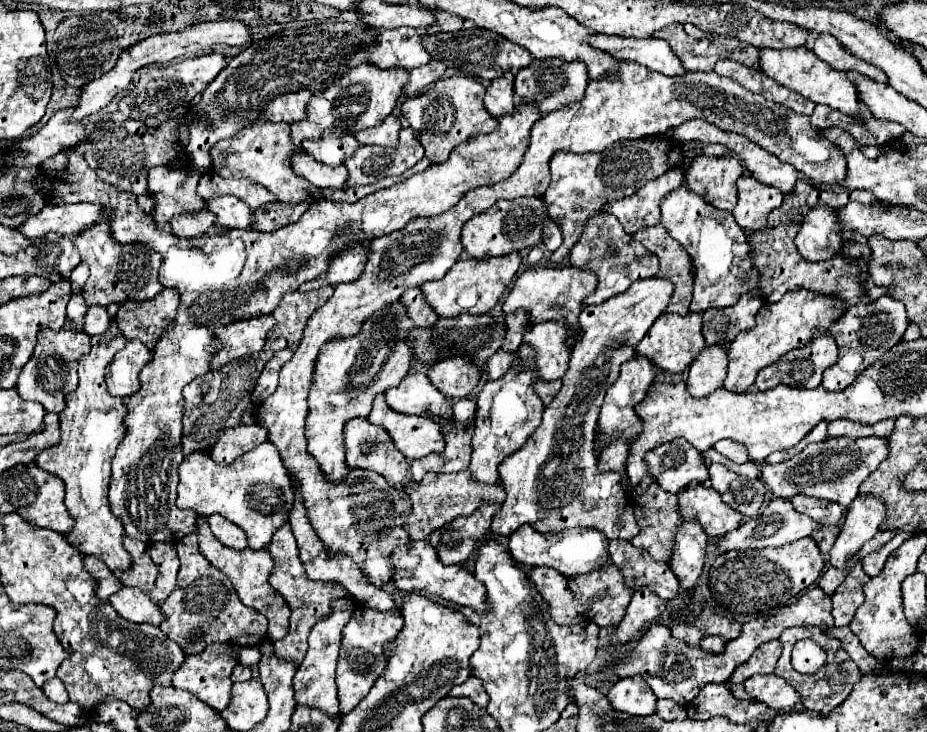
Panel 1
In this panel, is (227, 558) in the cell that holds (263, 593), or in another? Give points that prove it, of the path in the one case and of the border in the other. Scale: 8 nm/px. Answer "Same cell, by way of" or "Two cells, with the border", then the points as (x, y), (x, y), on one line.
Same cell, by way of (256, 591), (242, 583)

